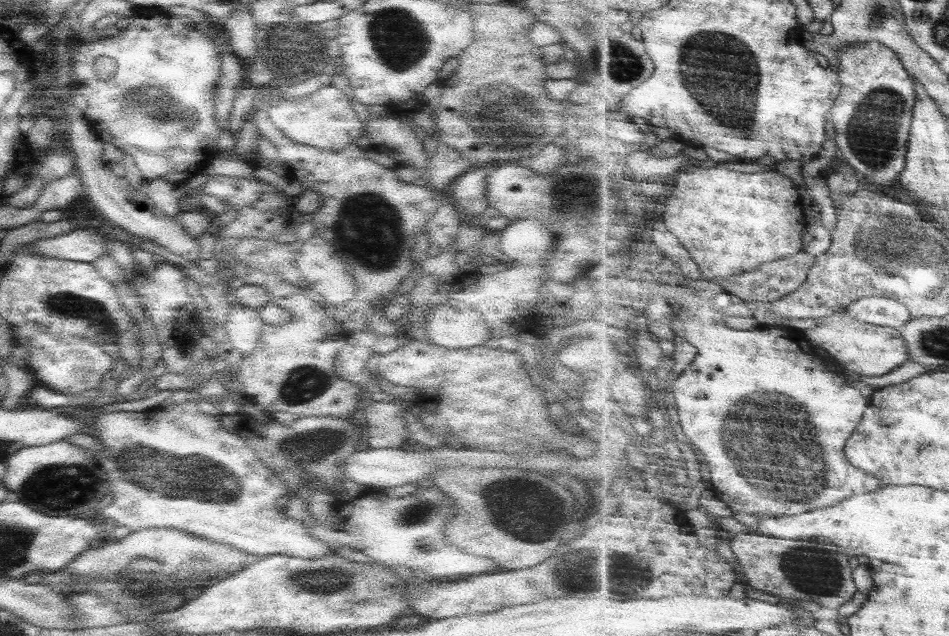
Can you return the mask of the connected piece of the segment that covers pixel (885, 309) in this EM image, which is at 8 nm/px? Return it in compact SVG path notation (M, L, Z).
M870 296L857 300L848 307L852 318L878 326L904 328L910 320L910 310L906 304L883 296Z

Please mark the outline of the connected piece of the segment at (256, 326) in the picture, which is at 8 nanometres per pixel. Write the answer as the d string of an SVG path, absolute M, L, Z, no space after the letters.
M235 302L231 305L230 310L228 311L228 316L224 325L231 343L238 350L241 350L244 356L248 356L254 349L257 348L263 324L263 318L257 310Z

